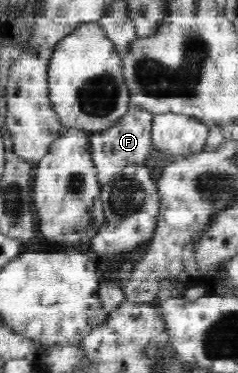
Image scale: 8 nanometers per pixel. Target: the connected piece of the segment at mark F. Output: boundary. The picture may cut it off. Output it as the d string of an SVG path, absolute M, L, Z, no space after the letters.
M132 105L129 112L122 116L113 127L105 131L96 131L91 136L93 148L93 161L96 167L96 177L100 190L105 184L116 178L128 164L151 165L152 160L158 156L154 154L154 148L150 140L150 126L152 126L153 115L143 108Z

